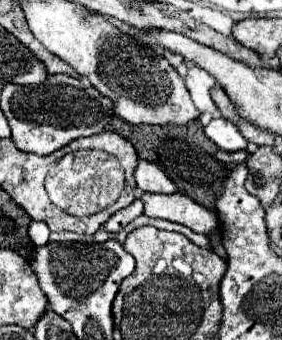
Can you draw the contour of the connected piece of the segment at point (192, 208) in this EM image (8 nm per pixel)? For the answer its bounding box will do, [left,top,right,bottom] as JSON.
[140,193,220,235]

